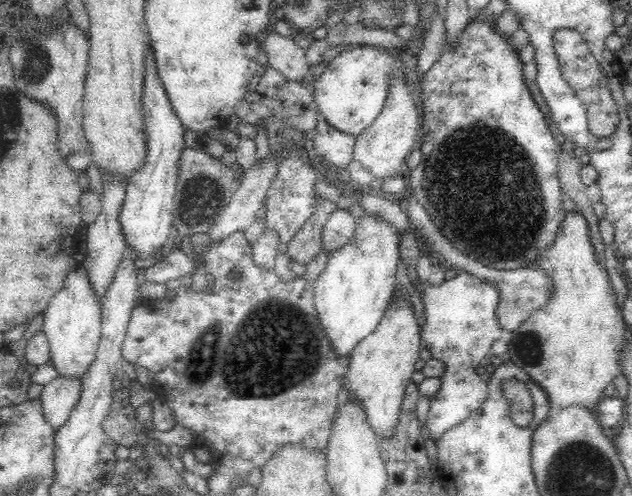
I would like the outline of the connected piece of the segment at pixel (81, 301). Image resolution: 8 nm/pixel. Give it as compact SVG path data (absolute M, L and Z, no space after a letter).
M83 264L68 273L64 288L57 292L45 308L42 330L49 344L49 363L61 378L79 378L82 381L95 359L102 332L101 306L87 280Z

